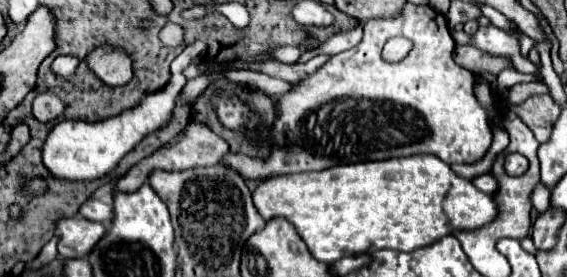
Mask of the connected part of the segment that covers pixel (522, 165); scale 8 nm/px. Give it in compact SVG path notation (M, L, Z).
M509 154L505 158L505 168L507 168L507 172L511 172L511 176L521 176L527 170L527 166L529 166L529 162L521 154Z

